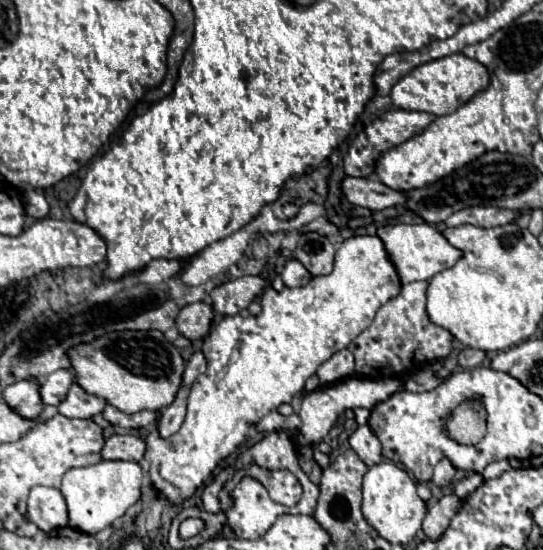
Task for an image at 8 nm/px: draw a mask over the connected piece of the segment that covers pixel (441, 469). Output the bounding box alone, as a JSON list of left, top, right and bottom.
[432,458,456,486]

